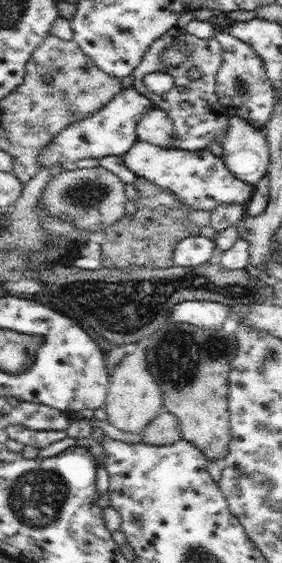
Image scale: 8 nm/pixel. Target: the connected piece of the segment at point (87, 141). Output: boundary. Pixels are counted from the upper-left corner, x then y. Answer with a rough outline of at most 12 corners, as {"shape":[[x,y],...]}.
{"shape":[[133,86],[40,150],[40,169],[124,156],[156,108]]}

